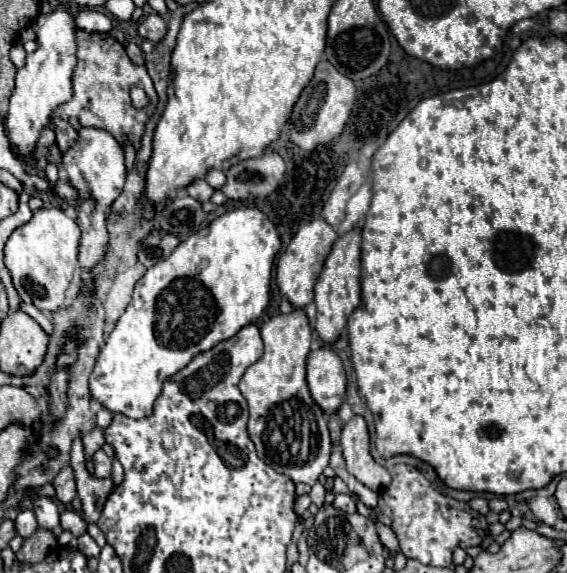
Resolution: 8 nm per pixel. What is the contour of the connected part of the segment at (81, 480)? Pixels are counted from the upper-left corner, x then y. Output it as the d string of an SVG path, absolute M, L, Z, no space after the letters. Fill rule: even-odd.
M79 439L73 441L69 465L75 471L77 497L83 501L83 517L87 523L97 523L107 495L111 495L111 491L113 491L113 479L111 477L97 479L97 477L89 475L89 471L85 467L85 457L83 457L83 445Z

